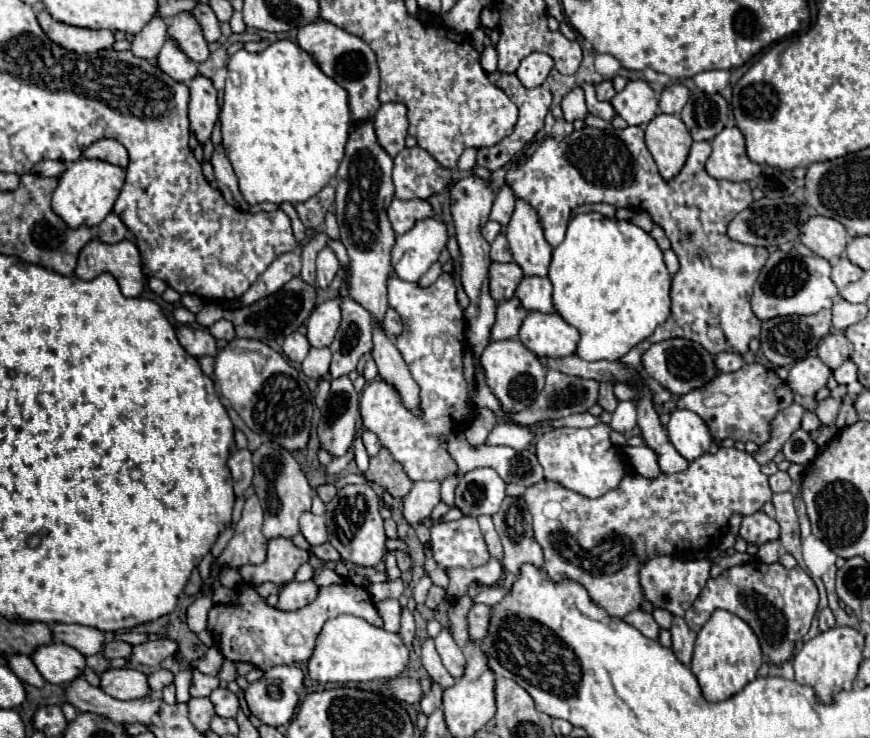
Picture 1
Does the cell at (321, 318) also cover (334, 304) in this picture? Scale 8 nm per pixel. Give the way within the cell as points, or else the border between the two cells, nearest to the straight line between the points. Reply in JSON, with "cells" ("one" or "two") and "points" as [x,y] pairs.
{"cells":"one","points":[[322,318]]}

